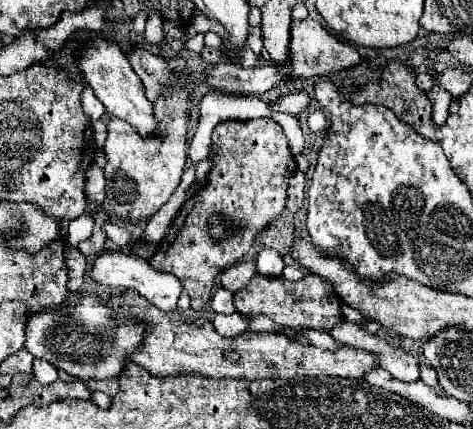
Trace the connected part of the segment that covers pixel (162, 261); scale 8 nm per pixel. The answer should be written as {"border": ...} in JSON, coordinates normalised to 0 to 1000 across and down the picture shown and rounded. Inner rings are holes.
{"border":[[[535,277],[518,287],[471,282],[450,301],[450,338],[459,357],[446,371],[438,431],[387,473],[357,543],[315,604],[328,627],[366,636],[387,660],[387,674],[404,692],[404,716],[416,725],[442,706],[459,641],[484,627],[480,618],[510,608],[556,529],[598,497],[607,431],[628,394],[598,301],[573,277]],[[446,501],[488,515],[501,529],[493,552],[450,557],[442,529]]]}

